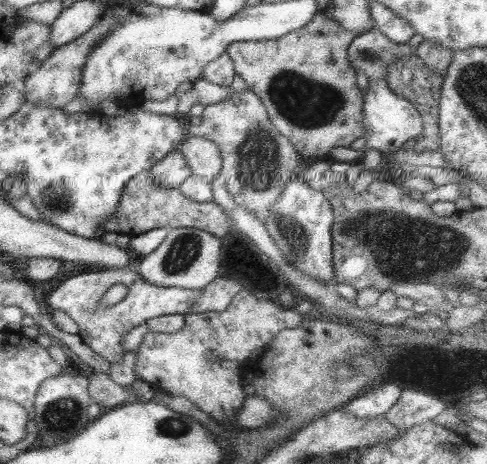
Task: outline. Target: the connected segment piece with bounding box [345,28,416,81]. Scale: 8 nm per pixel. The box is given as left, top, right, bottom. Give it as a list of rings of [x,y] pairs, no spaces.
[[[377,28],[359,33],[347,47],[349,65],[354,72],[359,70],[367,75],[368,81],[385,80],[387,67],[395,61],[403,61],[407,55],[416,52],[416,48],[407,43],[391,42]]]

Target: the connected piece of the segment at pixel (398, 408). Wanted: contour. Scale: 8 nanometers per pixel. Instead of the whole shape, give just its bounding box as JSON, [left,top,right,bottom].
[383,390,447,431]

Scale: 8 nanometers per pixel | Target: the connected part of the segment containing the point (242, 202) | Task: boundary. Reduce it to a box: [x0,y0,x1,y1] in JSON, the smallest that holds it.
[186,88,299,226]

